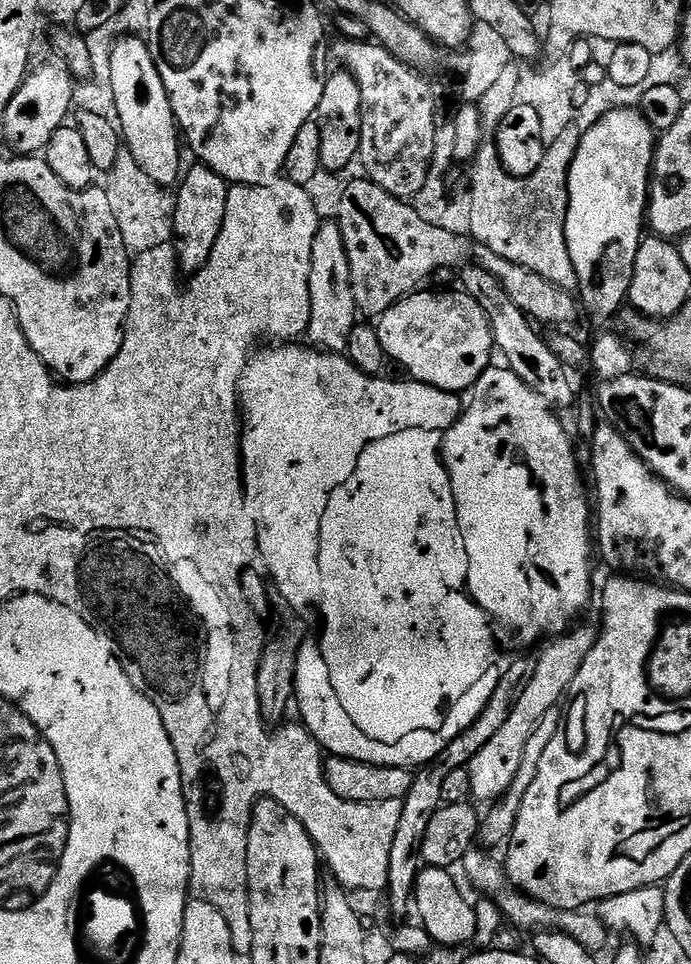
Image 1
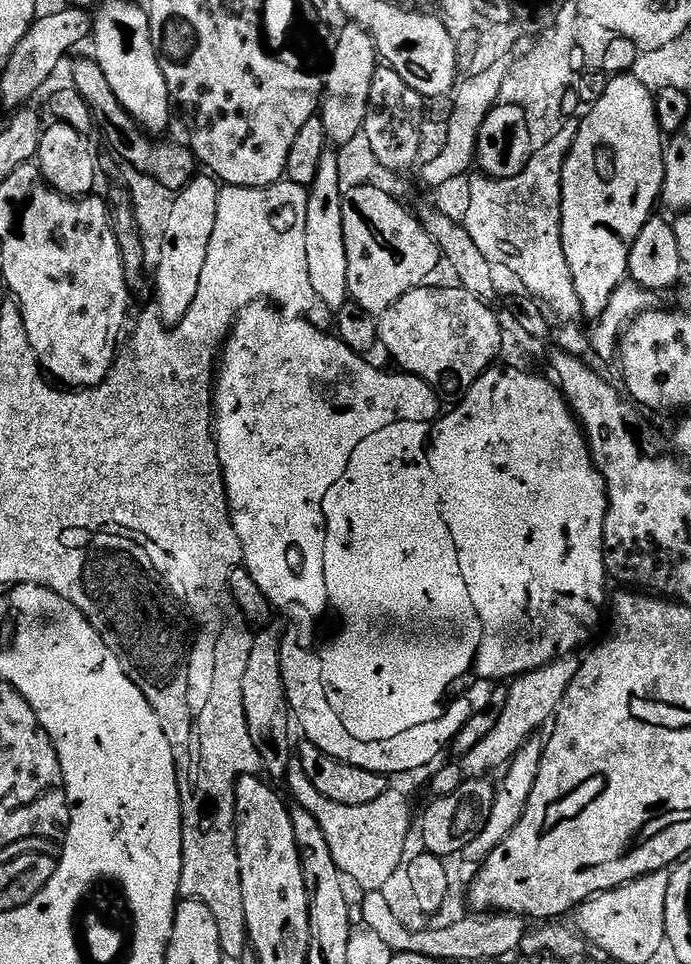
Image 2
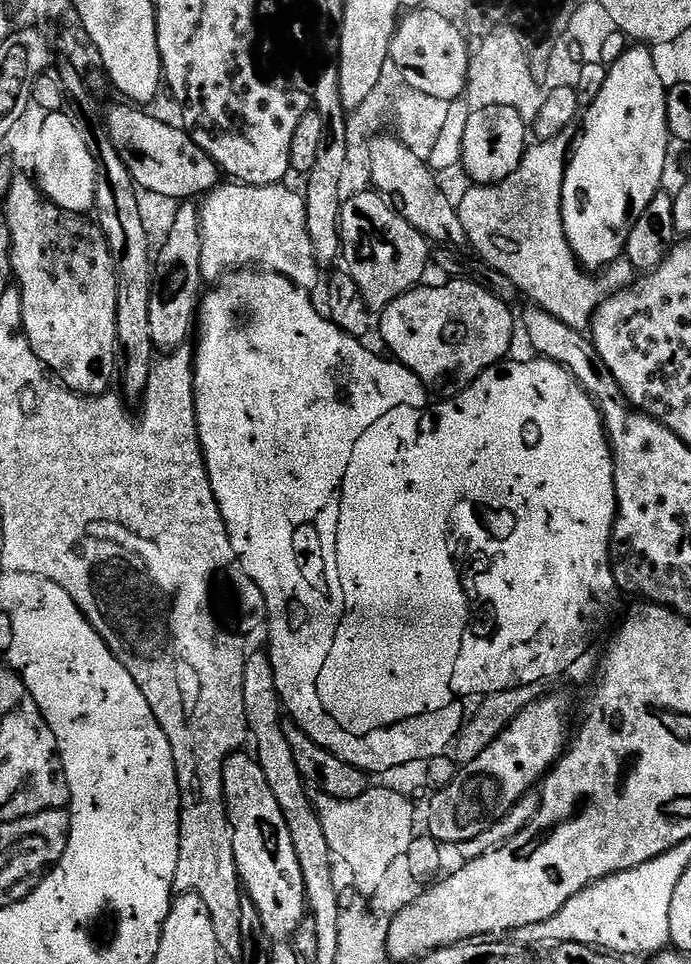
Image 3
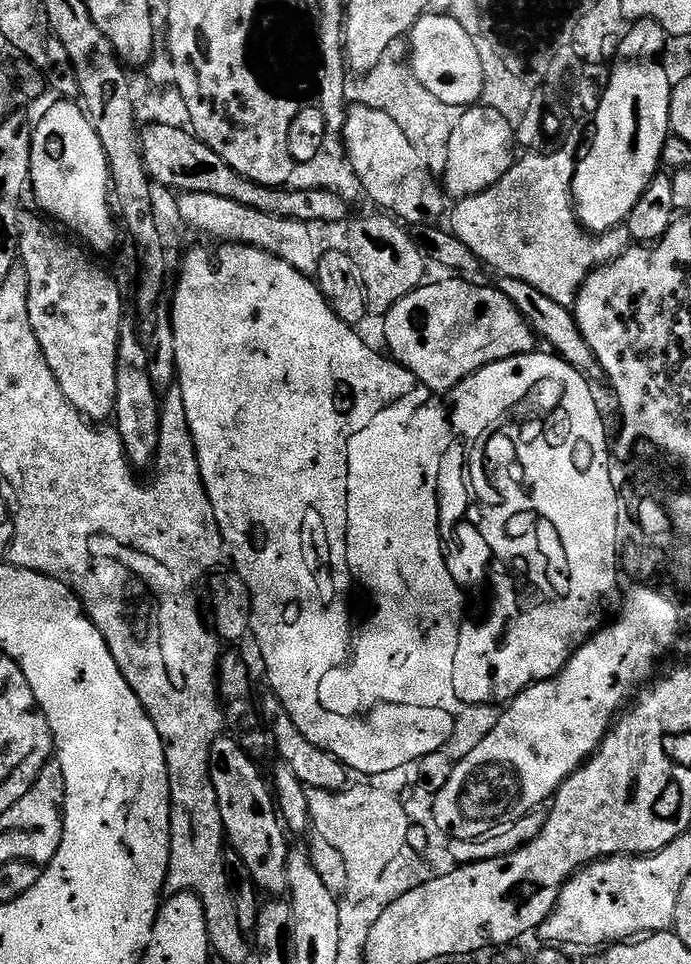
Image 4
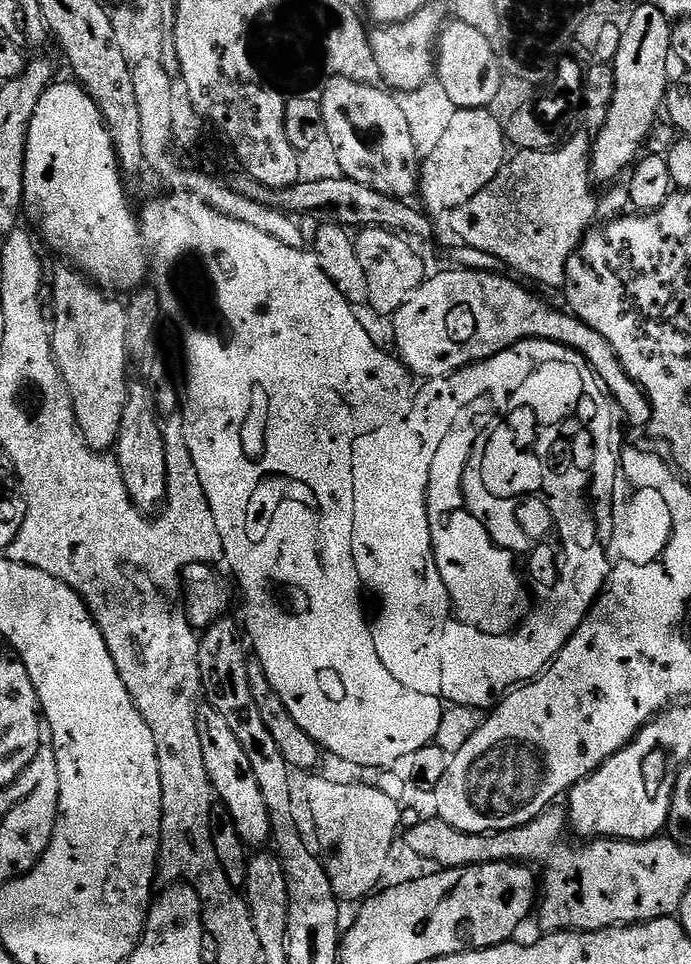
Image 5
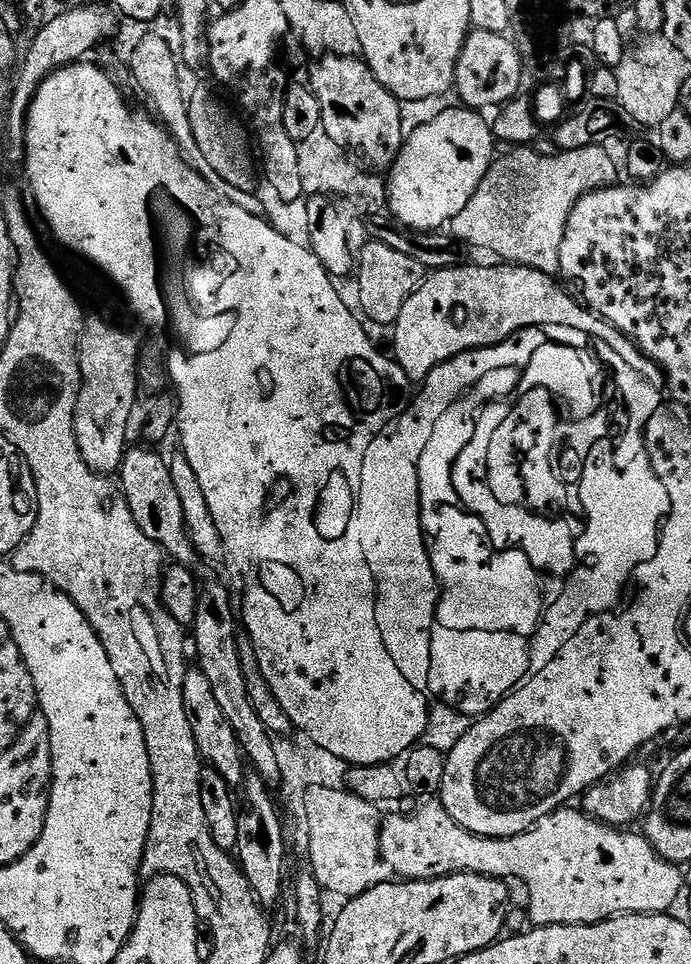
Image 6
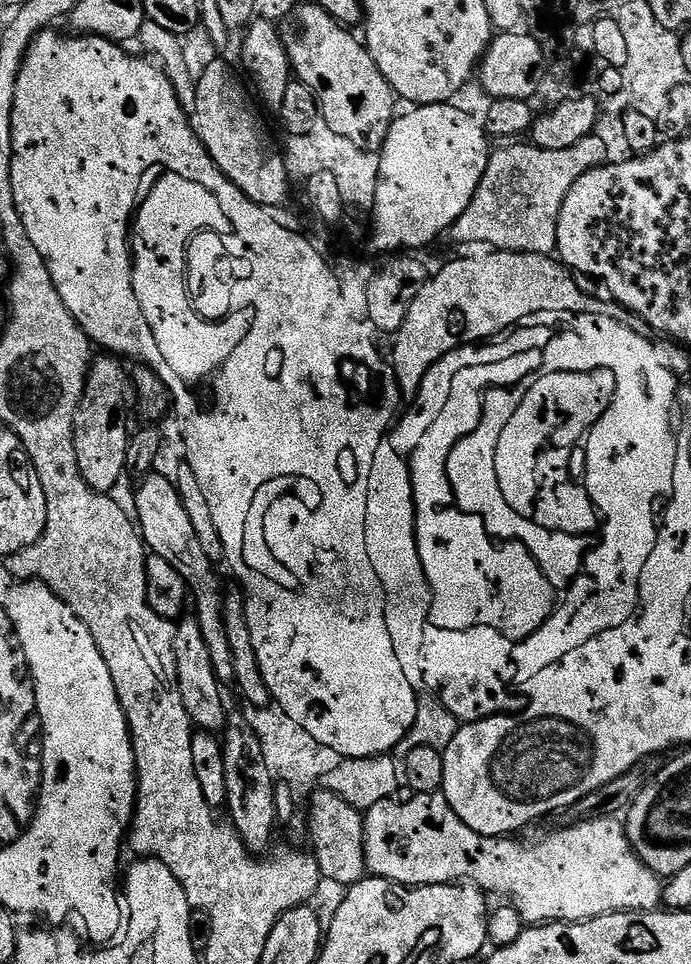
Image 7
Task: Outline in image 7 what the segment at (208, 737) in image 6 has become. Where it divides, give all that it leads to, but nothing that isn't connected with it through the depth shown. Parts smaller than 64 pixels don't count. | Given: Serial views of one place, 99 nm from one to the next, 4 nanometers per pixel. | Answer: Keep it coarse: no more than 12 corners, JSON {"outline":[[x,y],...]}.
{"outline":[[195,618],[175,625],[182,706],[199,731],[230,715]]}

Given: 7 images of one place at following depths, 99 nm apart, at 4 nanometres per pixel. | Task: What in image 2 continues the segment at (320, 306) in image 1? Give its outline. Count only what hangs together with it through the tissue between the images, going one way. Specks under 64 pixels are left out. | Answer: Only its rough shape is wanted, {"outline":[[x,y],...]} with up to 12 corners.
{"outline":[[339,151],[309,187],[306,264],[317,301],[349,301]]}

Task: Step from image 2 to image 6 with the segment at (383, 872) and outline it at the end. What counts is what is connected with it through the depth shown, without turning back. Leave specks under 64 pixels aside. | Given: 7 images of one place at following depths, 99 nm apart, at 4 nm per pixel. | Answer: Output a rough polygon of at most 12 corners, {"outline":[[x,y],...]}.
{"outline":[[347,789],[304,795],[308,866],[352,899],[381,879],[377,805]]}

